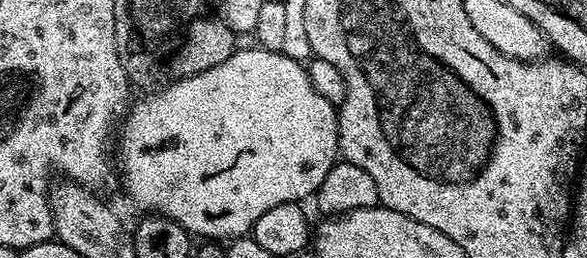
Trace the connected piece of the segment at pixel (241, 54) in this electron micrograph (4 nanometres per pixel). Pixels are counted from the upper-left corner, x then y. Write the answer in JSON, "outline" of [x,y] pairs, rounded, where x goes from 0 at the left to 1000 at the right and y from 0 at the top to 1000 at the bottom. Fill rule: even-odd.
{"outline":[[[431,178],[428,186],[409,186],[397,202],[392,225],[385,225],[385,240],[378,240],[371,256],[358,256],[358,271],[344,271],[341,287],[330,287],[320,302],[310,302],[308,310],[298,310],[295,326],[281,326],[271,349],[259,349],[250,360],[252,372],[247,388],[239,388],[220,415],[210,469],[208,512],[211,496],[211,531],[203,531],[201,574],[204,558],[204,620],[201,605],[201,667],[211,678],[211,729],[218,740],[218,760],[233,791],[239,806],[252,806],[254,826],[271,829],[283,853],[295,853],[303,860],[315,884],[329,919],[346,922],[354,938],[394,938],[405,915],[421,915],[428,903],[433,860],[440,860],[440,845],[446,845],[446,829],[453,829],[453,814],[462,814],[465,798],[480,798],[482,791],[501,791],[506,783],[518,783],[518,771],[537,764],[538,740],[549,721],[549,690],[555,690],[555,674],[562,674],[567,636],[574,632],[576,593],[579,585],[579,554],[576,550],[576,473],[572,469],[576,446],[574,407],[555,395],[555,380],[549,380],[549,364],[542,364],[542,349],[535,349],[535,333],[528,318],[525,298],[525,267],[513,236],[501,225],[487,221],[480,202],[462,202],[451,186],[441,178]]]}

